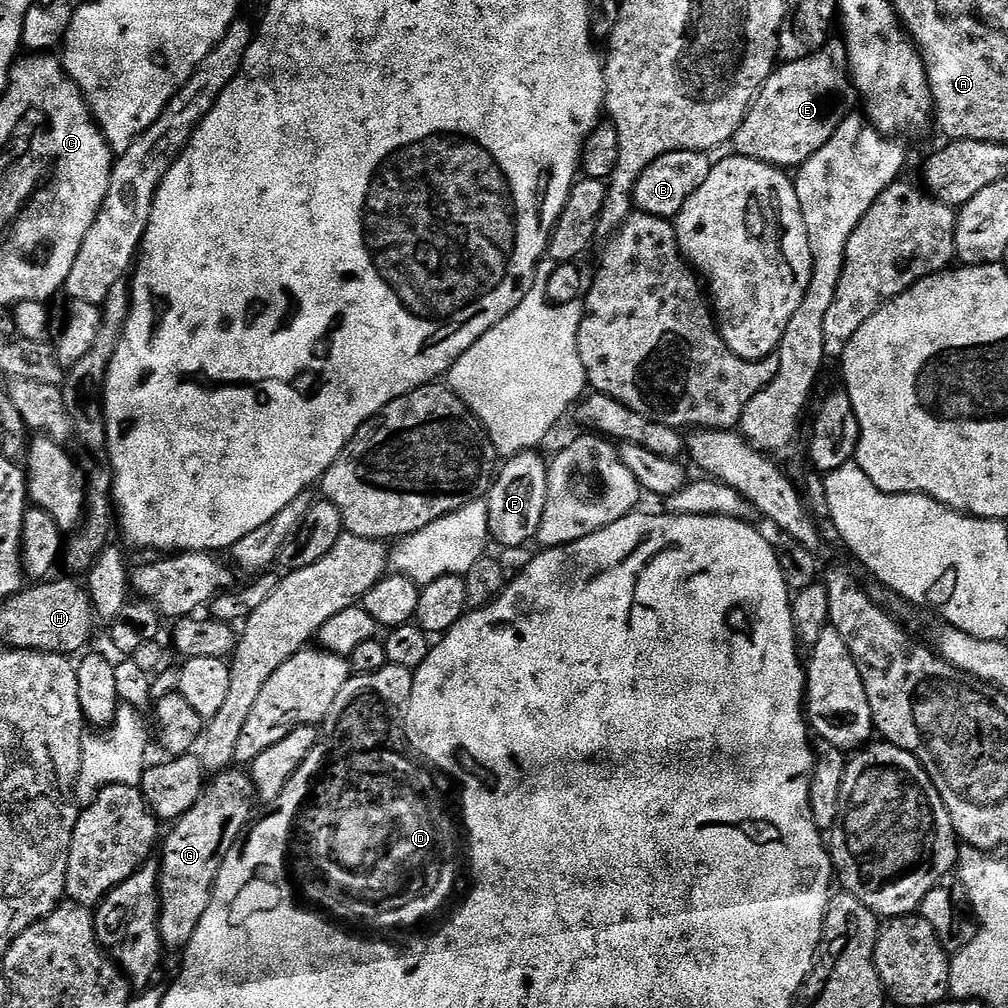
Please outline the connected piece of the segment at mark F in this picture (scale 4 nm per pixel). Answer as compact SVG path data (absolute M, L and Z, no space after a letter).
M539 451L520 452L499 469L486 493L490 514L490 536L501 549L525 547L535 541L536 531L542 522L542 510L546 510L548 489L548 464L539 456Z

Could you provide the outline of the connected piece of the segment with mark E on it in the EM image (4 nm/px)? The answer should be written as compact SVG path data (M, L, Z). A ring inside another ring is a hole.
M832 42L826 50L810 54L810 58L781 63L762 85L742 126L732 136L730 144L735 155L761 160L775 168L799 169L834 138L834 130L850 115L848 88L850 92L848 52L843 43Z

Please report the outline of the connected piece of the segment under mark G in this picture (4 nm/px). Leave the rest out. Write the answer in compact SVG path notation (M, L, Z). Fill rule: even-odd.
M229 767L215 773L205 783L197 804L171 825L173 828L169 836L167 833L163 837L158 863L160 937L165 949L183 950L194 938L194 930L198 930L198 922L202 922L202 914L206 914L206 906L210 906L212 901L212 888L216 884L218 870L230 846L234 846L249 827L253 819L252 800L256 799L256 787L252 784L251 775L239 767Z

